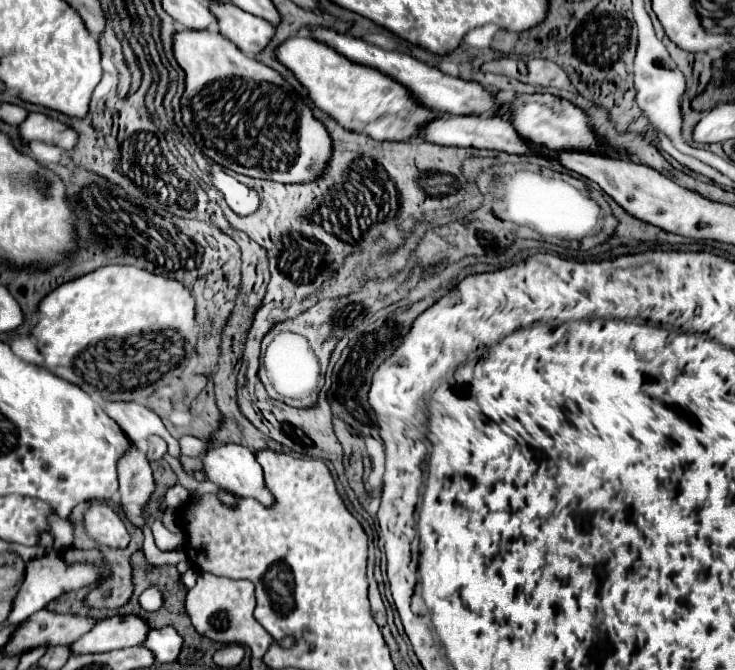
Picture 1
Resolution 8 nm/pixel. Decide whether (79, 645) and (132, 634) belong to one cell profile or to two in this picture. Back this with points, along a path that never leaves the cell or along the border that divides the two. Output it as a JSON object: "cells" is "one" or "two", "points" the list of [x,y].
{"cells":"one","points":[[106,643]]}

